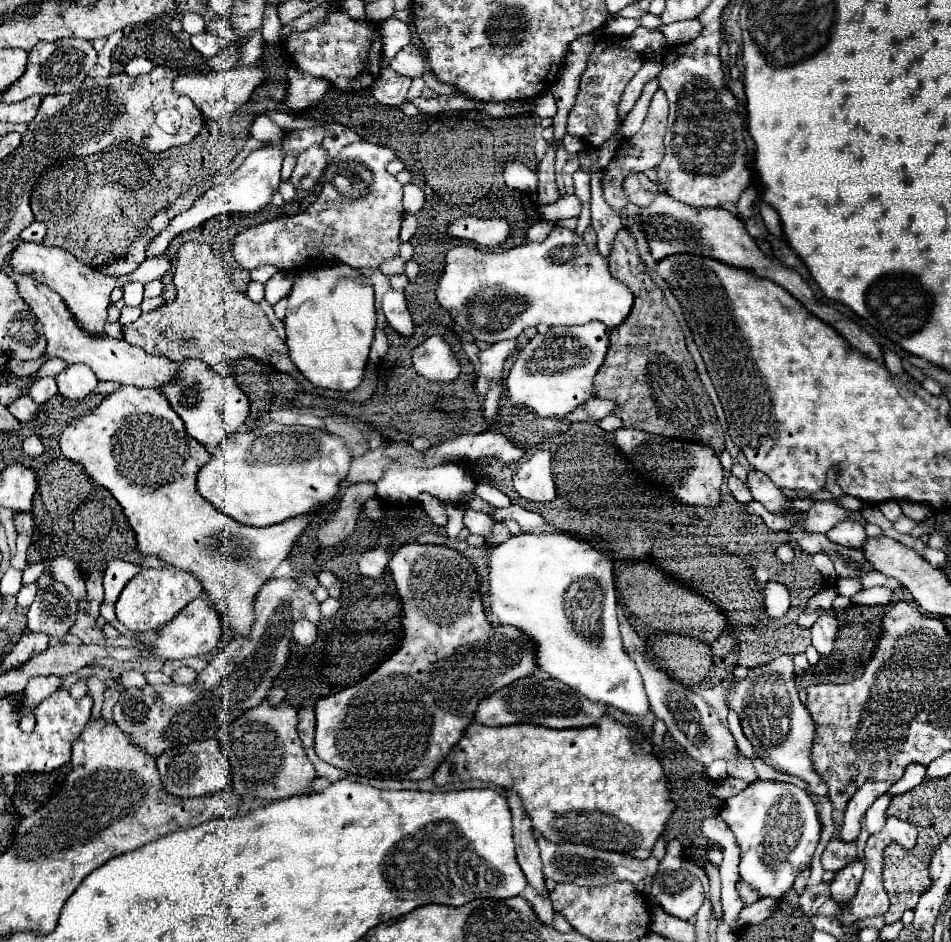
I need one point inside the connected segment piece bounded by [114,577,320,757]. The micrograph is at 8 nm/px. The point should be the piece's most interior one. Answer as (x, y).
(158, 717)

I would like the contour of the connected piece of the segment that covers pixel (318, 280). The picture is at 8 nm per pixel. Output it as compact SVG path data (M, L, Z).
M330 265L296 277L288 295L286 345L290 359L316 387L352 391L364 379L374 341L376 311L372 281L348 265Z

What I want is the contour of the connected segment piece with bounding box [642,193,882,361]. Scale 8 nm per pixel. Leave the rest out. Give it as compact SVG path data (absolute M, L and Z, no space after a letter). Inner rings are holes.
M660 193L650 207L642 209L642 227L644 227L644 233L648 235L652 257L656 261L670 257L670 255L678 255L678 253L690 253L690 255L702 255L702 257L716 259L716 261L730 265L730 267L736 267L736 269L750 271L762 279L770 279L770 281L778 283L780 287L784 287L790 295L794 295L808 311L812 311L824 323L832 325L840 335L844 335L848 339L848 343L852 347L864 351L870 359L882 361L882 353L880 353L878 343L860 325L856 325L852 319L848 319L846 315L842 315L840 311L836 311L830 305L824 307L824 303L820 299L814 299L810 285L796 271L788 269L782 261L778 261L778 259L774 261L772 257L764 255L736 215L732 215L724 209L718 209L718 207L714 207L714 209L712 207L708 207L708 209L688 207L688 205L672 199L670 195Z

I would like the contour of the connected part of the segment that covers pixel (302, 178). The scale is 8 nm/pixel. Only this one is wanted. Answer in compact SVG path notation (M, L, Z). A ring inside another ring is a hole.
M312 145L306 151L302 151L298 155L296 167L294 167L292 177L290 177L292 185L298 191L312 189L326 169L326 159L328 159L328 155L326 155L326 149L322 145Z

